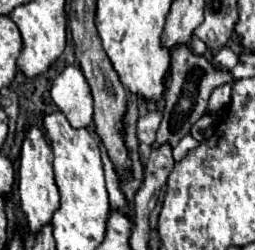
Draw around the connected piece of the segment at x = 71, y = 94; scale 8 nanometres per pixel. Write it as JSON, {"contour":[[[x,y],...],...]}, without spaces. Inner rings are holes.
{"contour":[[[66,67],[52,83],[52,99],[74,129],[88,129],[92,123],[92,95],[80,67]]]}

